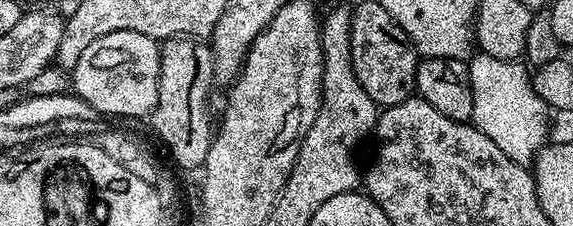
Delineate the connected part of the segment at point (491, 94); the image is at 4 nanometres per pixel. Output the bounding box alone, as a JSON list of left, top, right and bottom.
[468,52,552,165]

